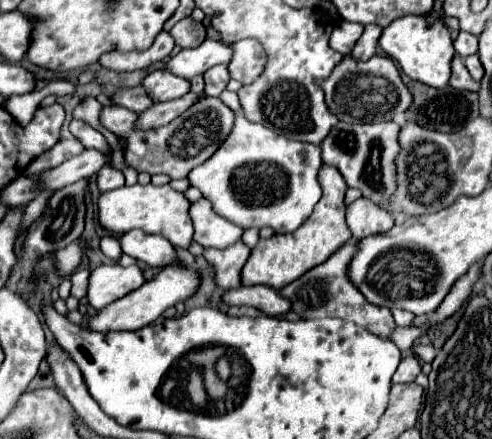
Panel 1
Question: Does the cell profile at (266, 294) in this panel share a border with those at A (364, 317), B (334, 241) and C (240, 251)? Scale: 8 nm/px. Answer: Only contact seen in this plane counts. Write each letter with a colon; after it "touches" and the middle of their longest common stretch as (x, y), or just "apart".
A: touches (286, 299)
B: touches (262, 283)
C: touches (232, 288)

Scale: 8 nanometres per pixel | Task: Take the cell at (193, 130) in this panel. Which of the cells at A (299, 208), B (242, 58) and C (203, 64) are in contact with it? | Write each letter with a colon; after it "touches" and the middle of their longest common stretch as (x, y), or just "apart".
A: touches (216, 148)
B: apart
C: apart

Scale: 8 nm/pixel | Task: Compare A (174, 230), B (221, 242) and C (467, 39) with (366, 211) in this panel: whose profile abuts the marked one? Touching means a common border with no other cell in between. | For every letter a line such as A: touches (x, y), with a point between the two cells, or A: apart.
A: apart
B: apart
C: apart

